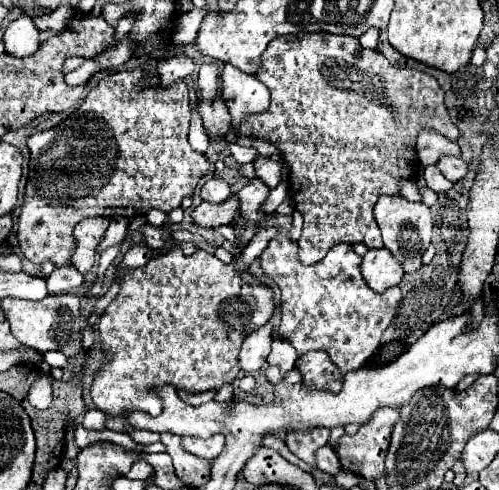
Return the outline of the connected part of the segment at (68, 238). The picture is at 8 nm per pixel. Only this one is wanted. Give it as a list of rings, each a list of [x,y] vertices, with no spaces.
[[[137,66],[133,70],[107,74],[63,122],[51,130],[29,136],[29,178],[17,222],[19,248],[27,260],[35,264],[53,262],[57,268],[71,266],[71,256],[77,246],[73,228],[81,220],[93,216],[133,218],[153,208],[171,212],[181,206],[185,196],[195,192],[199,180],[209,172],[209,160],[187,142],[191,102],[185,80],[177,80],[171,86],[157,82],[149,88],[141,88],[141,80],[147,72],[147,66]]]

